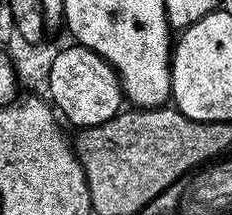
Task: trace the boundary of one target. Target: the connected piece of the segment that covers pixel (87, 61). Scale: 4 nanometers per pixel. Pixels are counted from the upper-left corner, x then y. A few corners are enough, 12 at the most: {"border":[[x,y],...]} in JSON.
{"border":[[77,43],[59,48],[44,85],[79,130],[124,105],[115,69]]}

